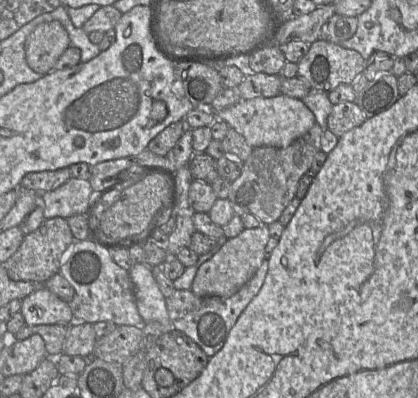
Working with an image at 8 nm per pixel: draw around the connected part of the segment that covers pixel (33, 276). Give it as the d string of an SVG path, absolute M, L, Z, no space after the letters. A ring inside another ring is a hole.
M62 217L44 219L36 230L24 236L18 250L5 262L9 278L44 285L51 276L59 272L67 250L73 242L74 238L67 219Z

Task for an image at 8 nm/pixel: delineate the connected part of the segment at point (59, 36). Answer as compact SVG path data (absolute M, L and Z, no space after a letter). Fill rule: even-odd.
M57 21L37 25L25 41L25 55L28 66L45 75L55 70L55 64L71 45L68 32Z

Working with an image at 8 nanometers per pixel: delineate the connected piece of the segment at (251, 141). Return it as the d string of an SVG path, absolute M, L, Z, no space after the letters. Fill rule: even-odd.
M284 94L270 98L241 99L230 107L212 112L215 114L215 120L224 121L229 128L242 135L251 148L261 146L285 148L308 132L316 123L313 112L301 99Z

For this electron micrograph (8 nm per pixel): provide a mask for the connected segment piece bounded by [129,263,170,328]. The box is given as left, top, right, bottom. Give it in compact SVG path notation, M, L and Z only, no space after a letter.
M134 263L129 275L134 285L137 309L144 322L158 322L170 328L166 298L157 285L153 269L145 263Z

